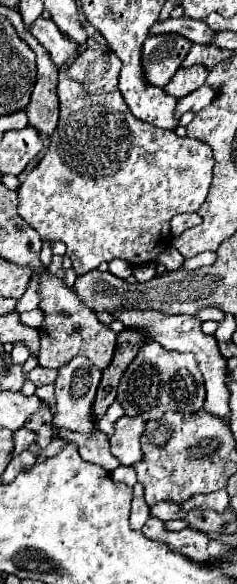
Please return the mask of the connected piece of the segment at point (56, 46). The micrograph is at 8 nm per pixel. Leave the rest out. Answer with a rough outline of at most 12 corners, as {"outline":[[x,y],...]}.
{"outline":[[36,19],[30,33],[60,67],[76,53],[52,19]]}

